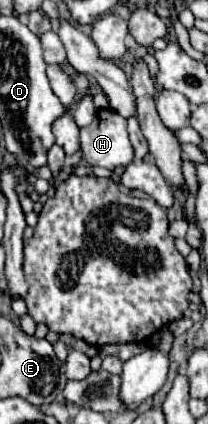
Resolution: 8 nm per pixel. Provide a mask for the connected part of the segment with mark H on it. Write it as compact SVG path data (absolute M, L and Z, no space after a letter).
M100 109L88 127L80 129L82 157L92 167L126 167L134 159L134 151L126 131L126 119L112 109Z

